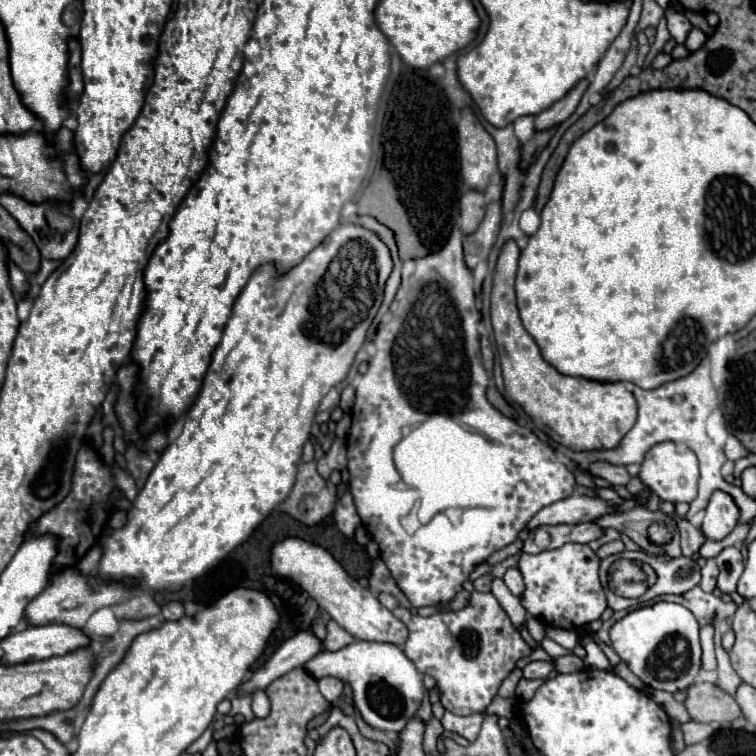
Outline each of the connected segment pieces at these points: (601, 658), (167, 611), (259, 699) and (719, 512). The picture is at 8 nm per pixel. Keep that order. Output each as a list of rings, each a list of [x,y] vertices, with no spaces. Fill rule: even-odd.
[[[593,635],[581,637],[581,645],[587,649],[587,657],[585,657],[585,665],[587,665],[587,667],[605,669],[605,671],[611,669],[611,663],[609,663],[609,659],[605,657],[605,653],[593,643]]]
[[[169,601],[167,605],[163,605],[161,613],[163,613],[165,619],[175,621],[175,619],[181,619],[185,615],[185,609],[183,609],[183,603],[181,601]]]
[[[261,689],[253,693],[253,713],[257,717],[267,717],[269,715],[269,697]]]
[[[715,491],[705,511],[707,513],[701,531],[705,533],[707,539],[715,539],[715,541],[727,537],[739,523],[739,515],[741,515],[739,507],[733,503],[733,497],[725,495],[725,491]]]

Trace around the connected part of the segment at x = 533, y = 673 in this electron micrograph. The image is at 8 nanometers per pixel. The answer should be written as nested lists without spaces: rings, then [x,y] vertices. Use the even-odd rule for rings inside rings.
[[[531,661],[523,667],[523,679],[539,679],[545,675],[551,675],[553,663],[547,661]]]

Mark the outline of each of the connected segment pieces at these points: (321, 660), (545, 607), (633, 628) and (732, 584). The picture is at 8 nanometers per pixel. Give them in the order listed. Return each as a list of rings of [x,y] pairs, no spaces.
[[[355,641],[339,651],[321,651],[303,669],[315,679],[337,677],[351,685],[355,705],[371,727],[383,731],[401,731],[411,719],[423,699],[423,677],[415,669],[413,661],[403,653],[401,647],[393,643],[375,643],[375,641]]]
[[[565,543],[559,549],[541,551],[537,555],[521,553],[517,569],[523,573],[525,591],[521,593],[521,605],[525,611],[539,619],[543,625],[559,629],[581,629],[583,625],[601,617],[607,609],[607,599],[599,583],[599,557],[589,545]]]
[[[659,601],[635,609],[611,627],[609,637],[621,661],[625,661],[627,667],[651,689],[669,693],[685,691],[689,685],[695,683],[695,677],[701,671],[699,623],[695,615],[679,603]]]
[[[725,547],[715,557],[715,561],[721,571],[719,579],[717,579],[717,587],[721,589],[721,593],[733,593],[737,589],[743,569],[745,569],[745,559],[743,559],[741,551],[737,547]]]

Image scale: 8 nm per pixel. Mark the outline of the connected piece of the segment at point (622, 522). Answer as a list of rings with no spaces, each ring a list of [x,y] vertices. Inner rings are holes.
[[[635,507],[631,509],[629,513],[623,513],[623,515],[613,515],[613,513],[607,513],[603,515],[601,519],[595,519],[595,523],[605,529],[605,527],[613,527],[617,531],[623,531],[625,535],[629,535],[645,553],[649,555],[663,555],[663,553],[669,553],[671,557],[679,557],[681,555],[681,549],[679,549],[679,535],[677,535],[677,527],[675,527],[675,521],[671,517],[667,517],[665,513],[661,511],[647,511],[643,507]],[[653,523],[661,523],[665,525],[671,533],[673,533],[673,539],[667,541],[665,545],[655,545],[651,543],[651,539],[647,537],[647,529],[653,525]]]

